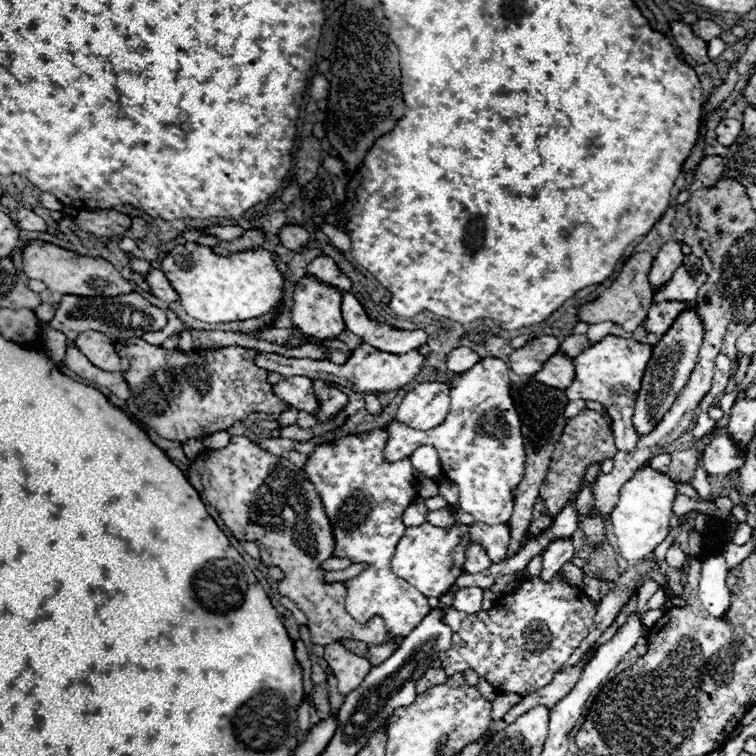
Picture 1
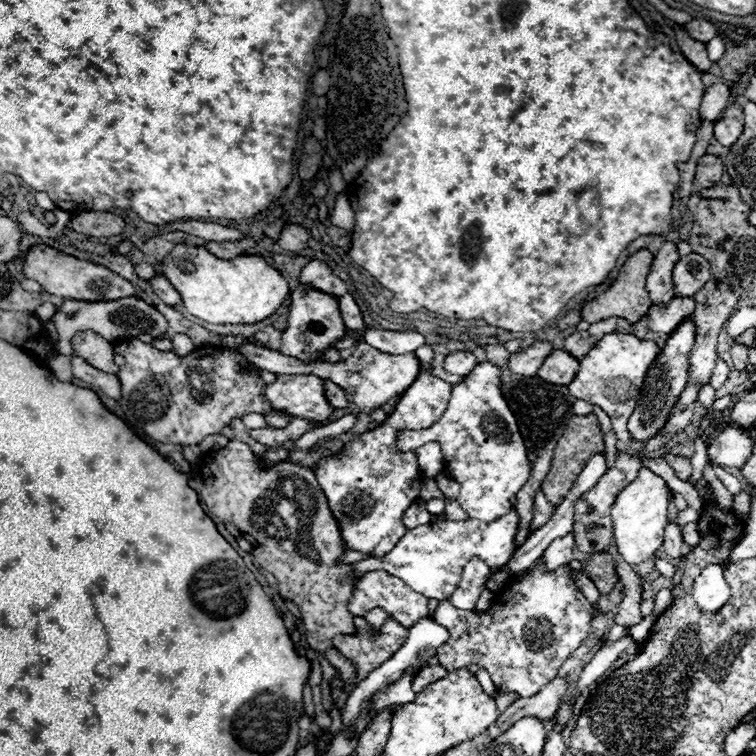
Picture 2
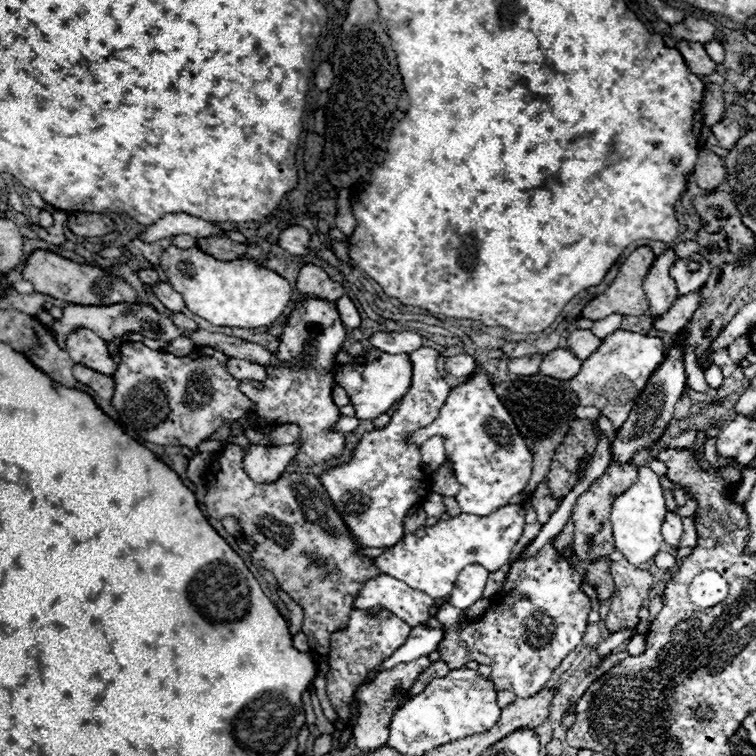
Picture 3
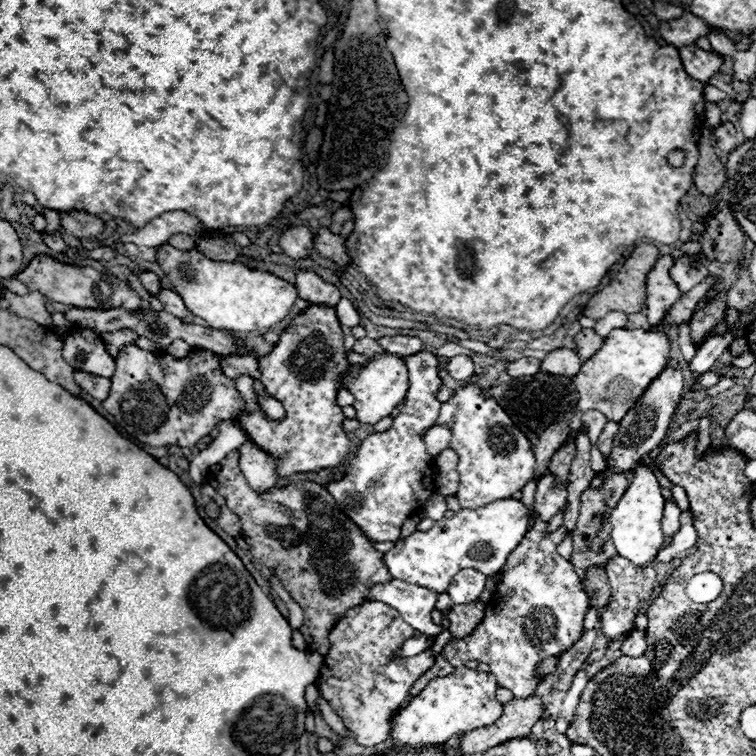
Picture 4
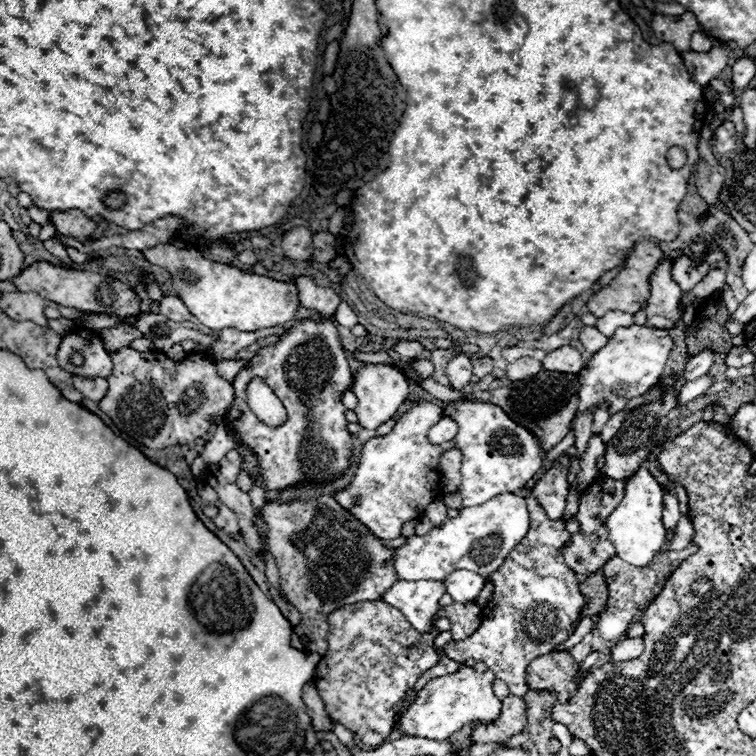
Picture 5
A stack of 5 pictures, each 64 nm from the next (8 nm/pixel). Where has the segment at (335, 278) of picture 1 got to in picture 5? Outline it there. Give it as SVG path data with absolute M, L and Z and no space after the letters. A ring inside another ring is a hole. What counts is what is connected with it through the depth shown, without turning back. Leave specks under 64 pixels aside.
M310 276L296 278L296 286L300 292L300 304L322 314L332 316L340 304L340 296L334 292L334 288L322 288L318 286Z

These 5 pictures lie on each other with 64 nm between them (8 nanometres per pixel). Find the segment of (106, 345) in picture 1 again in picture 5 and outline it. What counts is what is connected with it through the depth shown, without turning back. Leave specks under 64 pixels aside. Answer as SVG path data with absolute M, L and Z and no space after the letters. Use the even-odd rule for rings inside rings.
M74 330L62 338L58 350L58 362L64 370L78 376L100 376L112 374L112 358L104 350L100 336L92 330Z

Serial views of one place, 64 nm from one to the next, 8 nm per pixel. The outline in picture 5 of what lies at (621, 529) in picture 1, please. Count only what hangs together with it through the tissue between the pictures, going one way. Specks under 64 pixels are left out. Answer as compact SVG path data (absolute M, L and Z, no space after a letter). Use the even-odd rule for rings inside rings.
M640 466L634 476L626 484L626 494L622 502L616 506L616 510L608 516L608 538L612 540L616 548L616 556L622 560L628 560L630 564L644 568L652 562L652 558L666 546L668 532L662 526L662 488L656 482L656 478Z

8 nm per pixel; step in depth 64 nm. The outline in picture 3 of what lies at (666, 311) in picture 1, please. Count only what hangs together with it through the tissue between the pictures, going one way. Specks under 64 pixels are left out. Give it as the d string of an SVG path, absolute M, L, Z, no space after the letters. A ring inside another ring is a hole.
M696 290L688 296L678 296L668 312L664 312L662 316L652 320L652 328L658 332L668 332L668 334L680 332L690 322L692 314L698 308L698 302L700 302L700 290Z

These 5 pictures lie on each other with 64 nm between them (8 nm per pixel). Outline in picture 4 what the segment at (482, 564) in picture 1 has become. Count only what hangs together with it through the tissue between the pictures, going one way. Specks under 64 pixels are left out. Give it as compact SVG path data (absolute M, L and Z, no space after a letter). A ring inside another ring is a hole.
M466 568L454 576L452 588L448 588L448 596L452 604L470 604L480 598L484 584L486 584L486 576L482 572L474 568Z

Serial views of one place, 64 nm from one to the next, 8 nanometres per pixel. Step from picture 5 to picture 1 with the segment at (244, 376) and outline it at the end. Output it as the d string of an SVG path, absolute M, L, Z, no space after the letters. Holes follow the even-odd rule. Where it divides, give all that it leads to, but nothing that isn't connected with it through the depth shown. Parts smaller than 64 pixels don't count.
M304 276L294 290L292 322L300 334L332 338L346 330L342 320L342 290L328 286L314 276ZM296 376L284 378L282 382L274 384L274 392L292 408L306 410L310 414L318 410L318 402L316 402L310 378L296 378Z

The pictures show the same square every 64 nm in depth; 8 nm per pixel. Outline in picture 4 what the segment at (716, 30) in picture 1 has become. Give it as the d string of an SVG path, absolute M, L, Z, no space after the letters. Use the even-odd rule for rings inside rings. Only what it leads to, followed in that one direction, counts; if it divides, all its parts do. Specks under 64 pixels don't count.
M686 12L678 20L670 20L670 22L660 24L660 36L668 44L674 44L676 48L680 48L684 44L692 44L700 36L708 36L710 32L712 32L712 28L702 18L694 16L692 12Z

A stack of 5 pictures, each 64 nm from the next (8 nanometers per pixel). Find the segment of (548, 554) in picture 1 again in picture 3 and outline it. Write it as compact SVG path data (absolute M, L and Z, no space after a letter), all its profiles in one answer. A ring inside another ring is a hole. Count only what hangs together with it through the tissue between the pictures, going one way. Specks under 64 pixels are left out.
M570 520L568 528L564 528L564 532L560 536L556 536L556 540L554 540L554 548L556 548L556 552L558 552L560 558L564 558L564 550L568 546L572 546L572 532L574 532L574 524Z

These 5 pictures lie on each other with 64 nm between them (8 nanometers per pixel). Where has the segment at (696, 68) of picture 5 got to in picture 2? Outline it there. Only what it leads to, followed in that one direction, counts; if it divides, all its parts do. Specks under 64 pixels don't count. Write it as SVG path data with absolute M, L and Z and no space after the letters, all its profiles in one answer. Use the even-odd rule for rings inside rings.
M678 24L674 26L674 36L676 36L676 44L680 46L680 50L688 58L688 62L692 62L702 72L710 70L712 60L706 54L706 44L704 42L698 42L698 40L690 38L690 34Z

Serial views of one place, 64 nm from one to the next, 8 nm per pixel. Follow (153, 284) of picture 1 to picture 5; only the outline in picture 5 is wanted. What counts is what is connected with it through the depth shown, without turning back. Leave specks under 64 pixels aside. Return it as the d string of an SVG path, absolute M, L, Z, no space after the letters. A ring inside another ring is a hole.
M164 296L160 300L160 314L176 320L176 322L186 322L192 318L192 314L188 312L188 308L184 306L184 302L178 296Z

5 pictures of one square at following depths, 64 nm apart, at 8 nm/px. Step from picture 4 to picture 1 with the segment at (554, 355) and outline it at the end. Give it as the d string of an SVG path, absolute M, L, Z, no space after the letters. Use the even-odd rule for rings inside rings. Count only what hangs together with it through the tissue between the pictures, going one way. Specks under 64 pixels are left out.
M556 352L556 356L552 356L552 360L548 360L548 364L544 364L544 368L534 378L548 388L566 390L574 380L572 358Z

